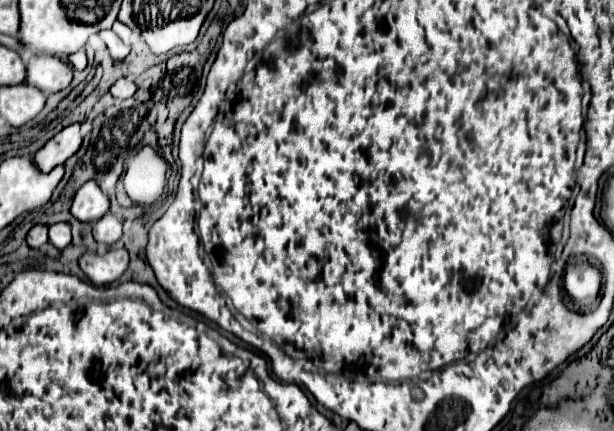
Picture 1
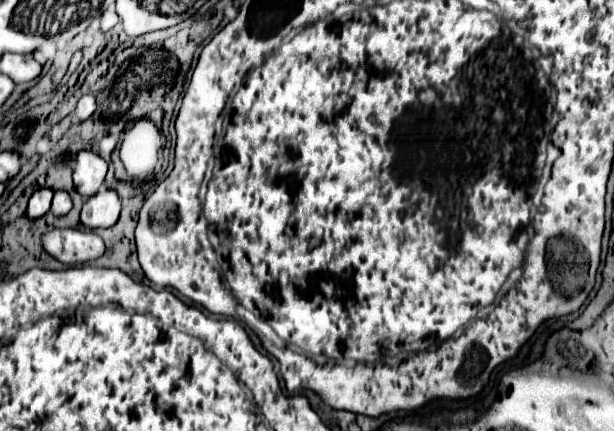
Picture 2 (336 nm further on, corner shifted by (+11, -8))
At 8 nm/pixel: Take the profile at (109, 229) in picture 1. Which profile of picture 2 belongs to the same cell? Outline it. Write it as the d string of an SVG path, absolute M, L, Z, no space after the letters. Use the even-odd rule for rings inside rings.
M101 189L97 195L89 197L81 211L81 223L89 229L113 227L121 211L121 199L111 189Z

